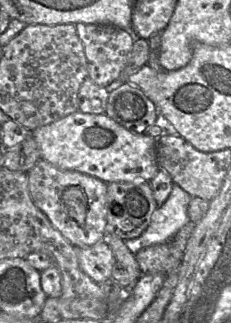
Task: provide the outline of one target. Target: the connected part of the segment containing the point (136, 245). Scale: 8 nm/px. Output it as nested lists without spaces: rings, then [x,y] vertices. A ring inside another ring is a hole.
[[[173,184],[172,191],[165,203],[155,210],[151,223],[142,235],[124,241],[130,252],[136,255],[140,250],[171,241],[175,235],[190,222],[188,206],[191,196],[180,186]]]

